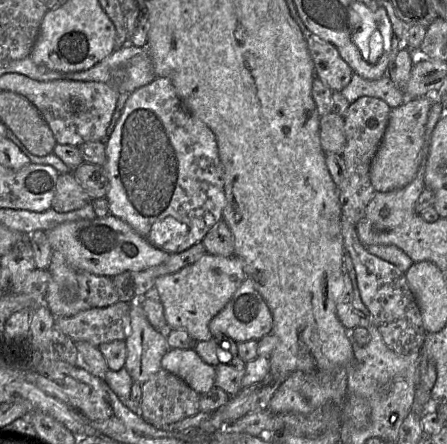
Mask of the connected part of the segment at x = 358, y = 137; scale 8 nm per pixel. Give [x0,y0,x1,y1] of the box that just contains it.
[338,96,391,226]

